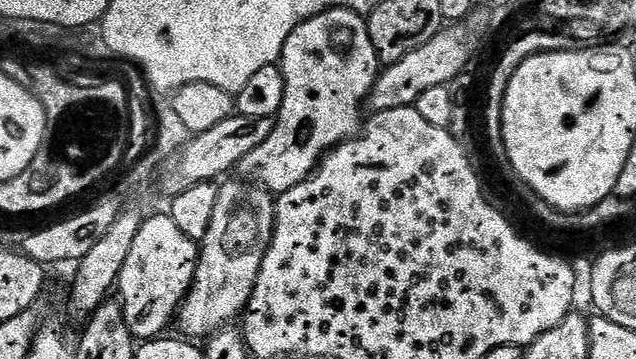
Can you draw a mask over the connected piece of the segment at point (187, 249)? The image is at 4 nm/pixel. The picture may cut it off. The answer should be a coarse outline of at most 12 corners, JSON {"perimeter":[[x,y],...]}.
{"perimeter":[[149,215],[118,299],[137,341],[163,337],[192,287],[197,241]]}

